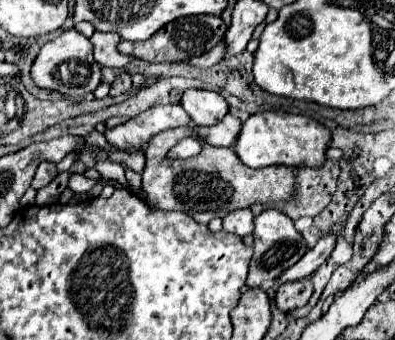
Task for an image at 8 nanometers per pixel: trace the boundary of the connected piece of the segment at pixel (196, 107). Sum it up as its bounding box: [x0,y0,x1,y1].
[181,88,229,126]

